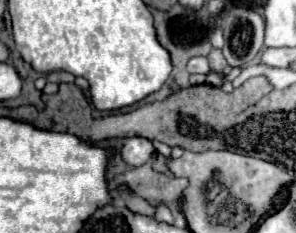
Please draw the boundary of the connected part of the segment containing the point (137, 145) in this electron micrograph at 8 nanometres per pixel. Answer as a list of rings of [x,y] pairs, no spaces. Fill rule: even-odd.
[[[126,138],[124,146],[120,148],[120,156],[128,166],[142,166],[144,162],[148,162],[154,156],[154,148],[152,142],[146,138]]]

